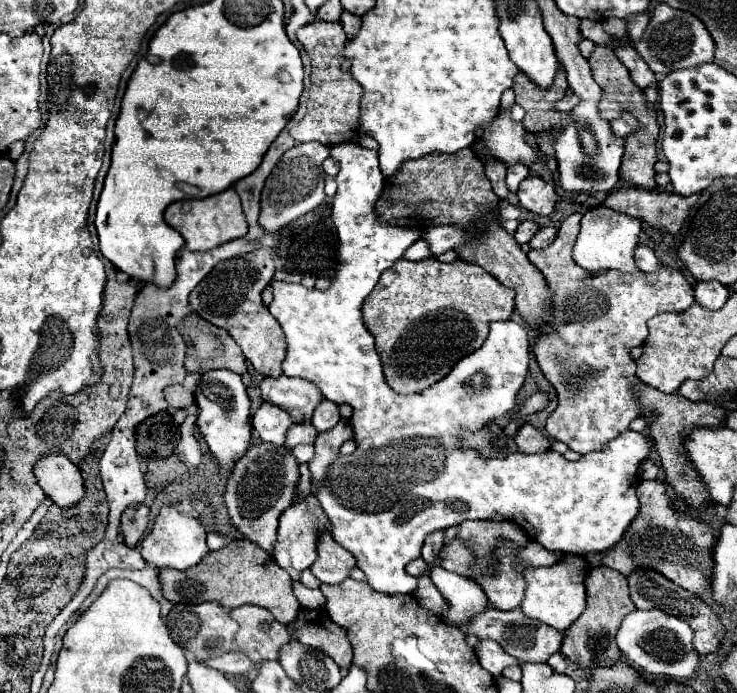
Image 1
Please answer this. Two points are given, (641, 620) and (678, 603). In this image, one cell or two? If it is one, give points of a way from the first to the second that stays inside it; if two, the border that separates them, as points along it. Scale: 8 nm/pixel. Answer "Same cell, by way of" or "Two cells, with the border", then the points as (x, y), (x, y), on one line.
Two cells, with the border (636, 608), (640, 610), (660, 609), (668, 614), (675, 615), (675, 617), (679, 617), (679, 619), (684, 619), (694, 631), (693, 643), (700, 655)

